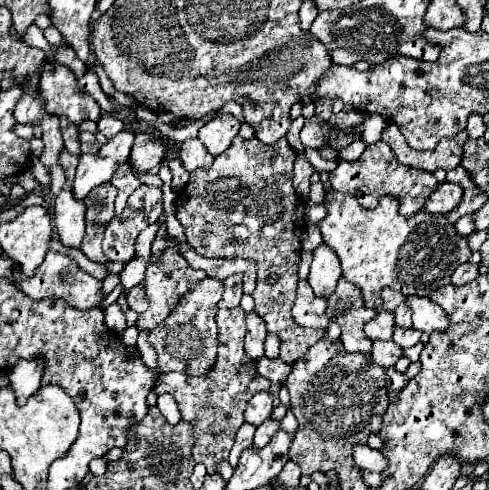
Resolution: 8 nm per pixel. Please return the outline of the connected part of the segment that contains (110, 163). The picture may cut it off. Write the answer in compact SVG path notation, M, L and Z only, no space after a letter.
M120 131L118 135L110 137L96 155L82 155L74 177L74 195L78 199L84 199L96 185L110 181L114 171L128 161L132 141L134 133Z

